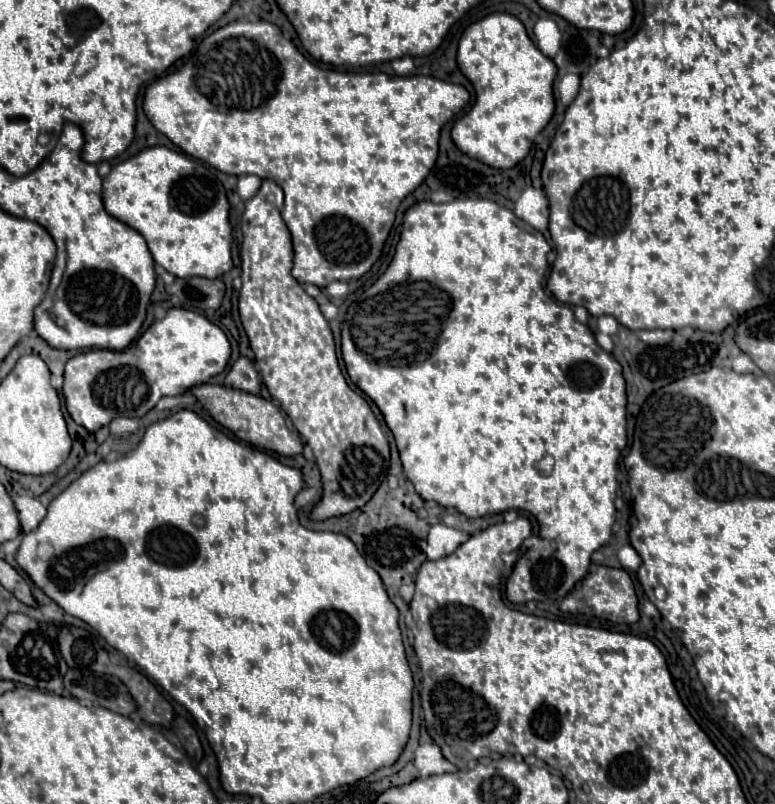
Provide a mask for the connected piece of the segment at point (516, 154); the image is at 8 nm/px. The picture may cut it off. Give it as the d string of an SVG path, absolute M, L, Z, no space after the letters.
M490 14L474 24L470 24L458 44L458 68L472 82L476 92L476 102L470 112L458 118L452 126L452 140L460 152L480 160L492 168L514 168L530 150L534 136L550 122L554 114L554 94L552 82L556 78L554 62L540 54L534 42L528 38L522 22L512 14Z

